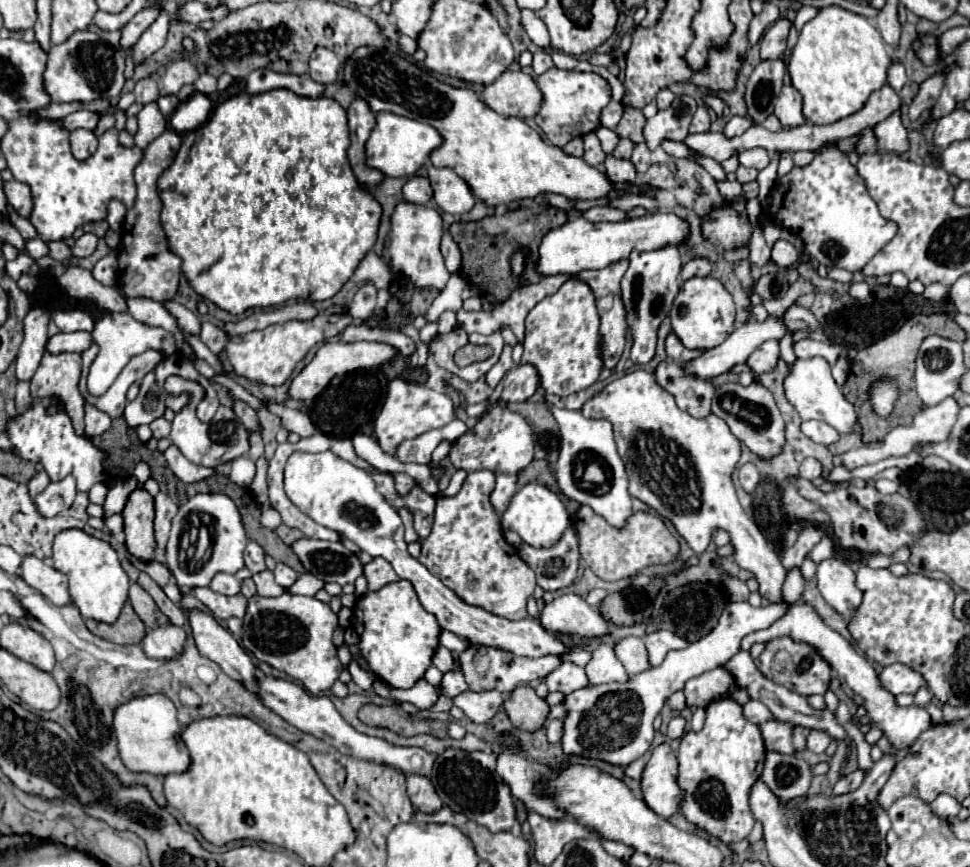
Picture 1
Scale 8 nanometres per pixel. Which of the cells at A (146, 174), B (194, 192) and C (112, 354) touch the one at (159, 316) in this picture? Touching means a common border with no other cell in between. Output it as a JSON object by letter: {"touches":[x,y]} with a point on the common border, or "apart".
{"A":{"touches":[143,297]},"B":"apart","C":{"touches":[157,326]}}

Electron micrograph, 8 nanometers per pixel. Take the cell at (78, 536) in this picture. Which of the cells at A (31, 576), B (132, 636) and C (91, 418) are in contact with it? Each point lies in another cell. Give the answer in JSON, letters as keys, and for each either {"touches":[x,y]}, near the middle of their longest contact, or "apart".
{"A":{"touches":[67,581]},"B":{"touches":[115,620]},"C":"apart"}

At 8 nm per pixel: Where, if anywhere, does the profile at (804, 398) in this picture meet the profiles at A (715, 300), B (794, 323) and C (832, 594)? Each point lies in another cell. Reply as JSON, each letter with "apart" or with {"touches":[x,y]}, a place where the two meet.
{"A":"apart","B":"apart","C":"apart"}

